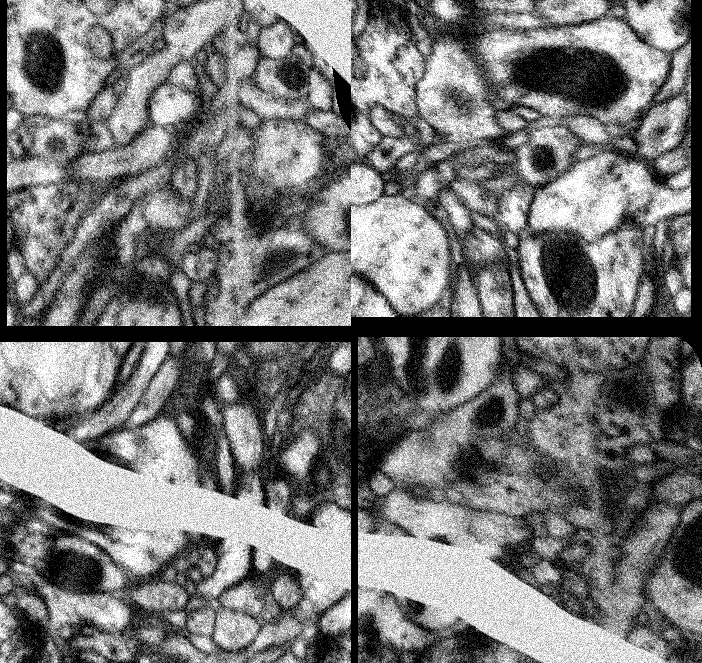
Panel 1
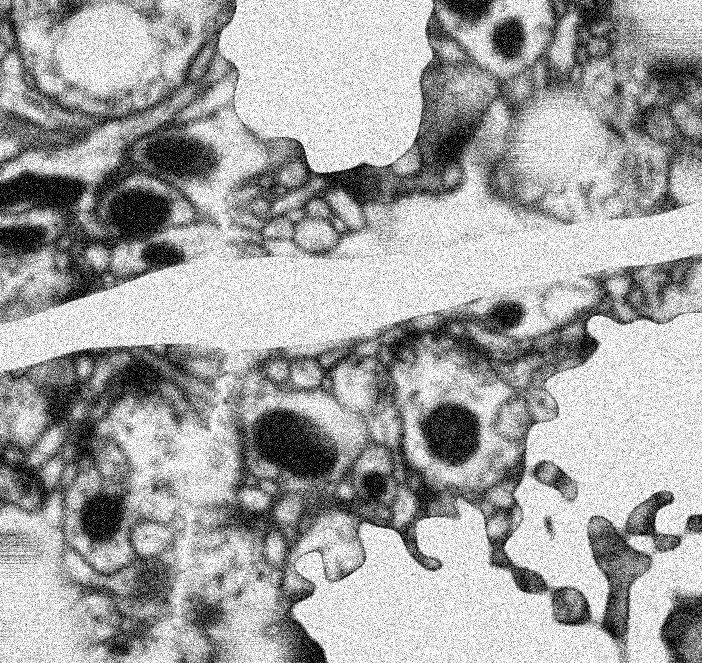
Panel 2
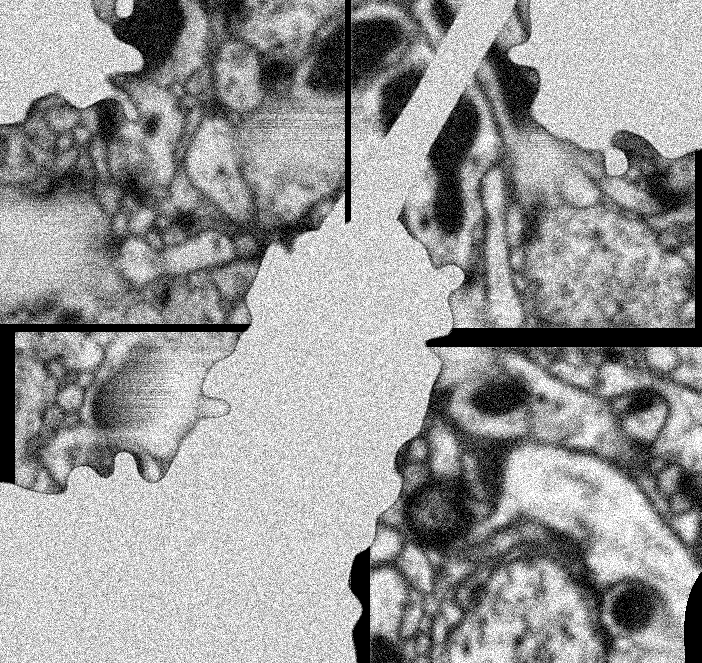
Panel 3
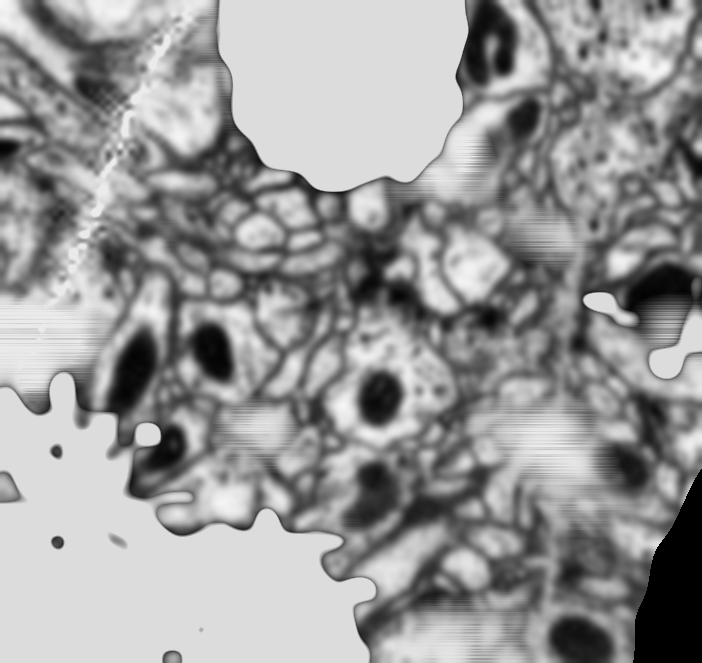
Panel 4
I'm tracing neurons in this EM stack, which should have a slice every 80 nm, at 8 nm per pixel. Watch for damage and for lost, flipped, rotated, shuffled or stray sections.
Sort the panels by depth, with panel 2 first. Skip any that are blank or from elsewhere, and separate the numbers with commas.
2, 1, 4, 3

